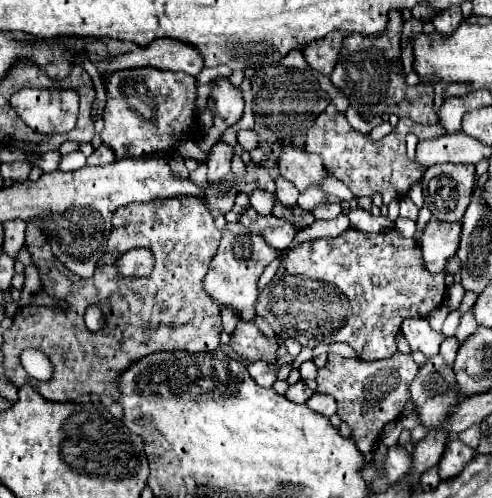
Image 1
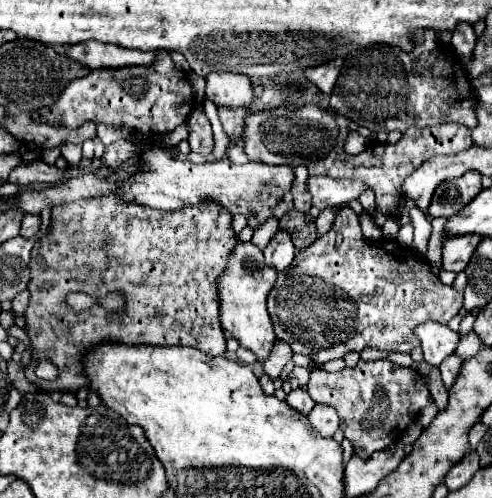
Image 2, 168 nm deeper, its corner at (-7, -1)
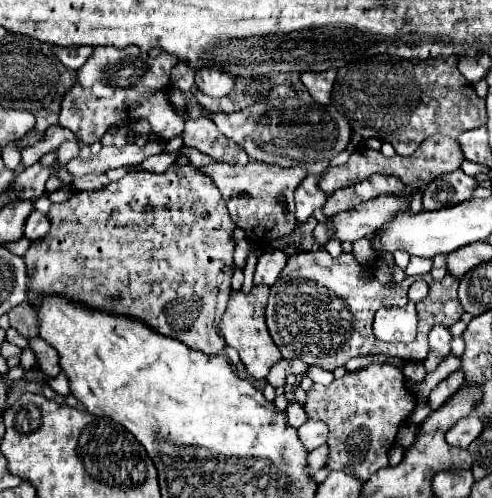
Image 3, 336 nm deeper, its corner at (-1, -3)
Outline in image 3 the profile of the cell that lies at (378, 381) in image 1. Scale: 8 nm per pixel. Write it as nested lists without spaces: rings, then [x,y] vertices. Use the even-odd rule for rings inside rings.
[[[369,364],[363,370],[349,372],[331,386],[315,384],[307,394],[305,412],[311,420],[321,420],[329,428],[329,460],[325,468],[349,472],[361,482],[389,466],[387,452],[395,444],[397,430],[415,408],[415,398],[405,388],[405,376],[391,364]]]

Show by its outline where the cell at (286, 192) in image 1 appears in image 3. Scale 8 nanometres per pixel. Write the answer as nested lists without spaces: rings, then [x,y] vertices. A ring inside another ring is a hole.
[[[321,172],[317,176],[307,176],[297,186],[297,192],[295,192],[295,216],[297,216],[299,224],[307,222],[309,216],[313,216],[317,210],[321,210],[325,200],[327,200],[327,194],[317,186],[317,182],[319,182],[319,178],[323,174],[325,172]]]

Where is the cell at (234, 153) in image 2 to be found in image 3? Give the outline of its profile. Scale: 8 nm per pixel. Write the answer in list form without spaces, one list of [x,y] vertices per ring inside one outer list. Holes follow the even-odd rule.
[[[185,118],[185,132],[183,132],[183,142],[189,148],[197,148],[209,156],[213,156],[217,162],[227,162],[227,164],[247,164],[249,156],[245,150],[235,144],[233,140],[225,138],[219,128],[209,120],[209,118]]]

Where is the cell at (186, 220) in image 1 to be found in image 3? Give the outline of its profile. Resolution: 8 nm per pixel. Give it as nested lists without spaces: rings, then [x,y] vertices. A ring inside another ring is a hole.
[[[191,164],[169,166],[163,174],[133,172],[97,190],[77,190],[65,202],[53,204],[49,218],[51,232],[43,240],[31,242],[23,256],[31,302],[37,296],[55,294],[111,314],[135,316],[159,334],[171,336],[203,354],[219,354],[225,348],[219,322],[231,296],[235,224],[209,176],[197,172]]]

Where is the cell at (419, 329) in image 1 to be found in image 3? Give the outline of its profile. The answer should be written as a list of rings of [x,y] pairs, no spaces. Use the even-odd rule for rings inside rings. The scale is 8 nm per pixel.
[[[433,326],[431,332],[429,332],[429,356],[427,360],[423,362],[427,372],[433,372],[445,356],[449,356],[451,352],[451,340],[453,340],[453,334],[449,332],[447,326]]]

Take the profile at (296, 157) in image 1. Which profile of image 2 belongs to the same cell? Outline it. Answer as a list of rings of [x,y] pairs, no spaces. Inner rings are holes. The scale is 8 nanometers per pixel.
[[[309,176],[307,190],[313,198],[313,206],[319,210],[327,206],[345,204],[353,198],[357,198],[367,186],[359,180],[335,180],[327,176]]]

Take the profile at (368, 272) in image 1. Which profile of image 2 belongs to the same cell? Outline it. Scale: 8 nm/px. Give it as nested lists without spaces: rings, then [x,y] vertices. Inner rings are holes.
[[[343,208],[333,228],[319,236],[311,246],[299,250],[295,266],[283,270],[267,298],[269,316],[279,340],[287,342],[293,352],[309,356],[315,364],[341,358],[345,352],[363,348],[379,348],[385,352],[411,352],[419,346],[413,328],[433,320],[447,324],[463,306],[463,294],[453,286],[443,284],[431,270],[425,258],[415,256],[395,240],[367,240],[359,228],[359,216],[351,208]]]

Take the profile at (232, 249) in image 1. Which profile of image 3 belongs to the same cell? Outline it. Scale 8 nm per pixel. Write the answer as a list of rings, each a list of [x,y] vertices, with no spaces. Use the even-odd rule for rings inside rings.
[[[257,286],[251,290],[251,294],[233,292],[229,298],[227,310],[223,314],[223,320],[221,320],[221,334],[227,342],[227,346],[233,346],[239,352],[241,362],[245,364],[247,372],[255,380],[265,380],[269,374],[269,368],[273,364],[277,364],[277,360],[281,360],[281,352],[275,348],[275,344],[267,332],[267,326],[265,326],[267,294],[269,294],[267,286]]]

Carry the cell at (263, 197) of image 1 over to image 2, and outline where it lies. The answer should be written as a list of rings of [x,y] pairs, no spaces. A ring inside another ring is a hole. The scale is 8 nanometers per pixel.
[[[267,218],[267,222],[263,222],[261,226],[257,226],[257,228],[253,230],[251,242],[257,244],[259,248],[265,248],[267,242],[273,238],[273,234],[275,234],[277,230],[279,230],[279,222],[277,222],[275,218]]]

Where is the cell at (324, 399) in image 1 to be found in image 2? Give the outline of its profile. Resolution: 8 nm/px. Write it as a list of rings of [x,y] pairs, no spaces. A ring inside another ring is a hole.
[[[315,404],[307,418],[311,426],[323,436],[333,436],[333,432],[339,428],[339,416],[335,414],[335,408],[327,404]]]

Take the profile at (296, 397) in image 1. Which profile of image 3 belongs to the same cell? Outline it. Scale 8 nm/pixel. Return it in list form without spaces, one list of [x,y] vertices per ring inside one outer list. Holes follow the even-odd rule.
[[[293,402],[293,404],[287,406],[287,422],[293,428],[299,428],[301,424],[307,422],[307,414],[305,414],[305,410],[297,402]]]

